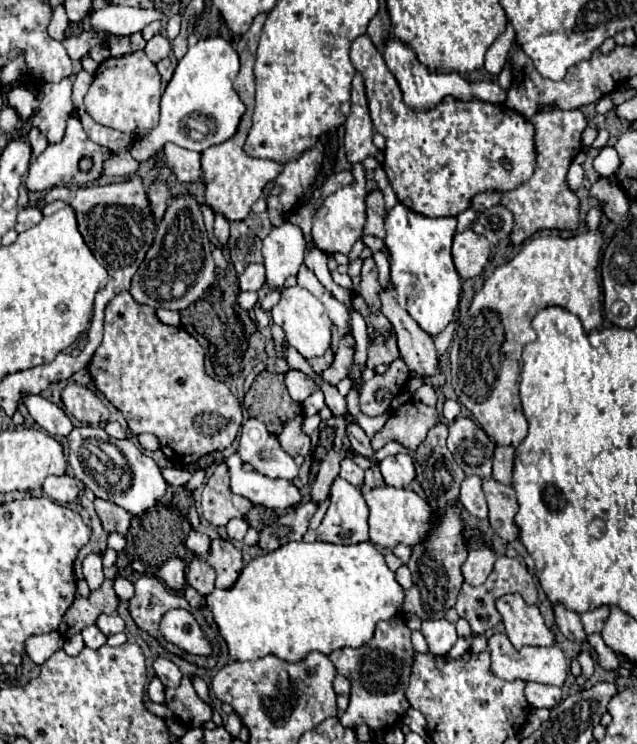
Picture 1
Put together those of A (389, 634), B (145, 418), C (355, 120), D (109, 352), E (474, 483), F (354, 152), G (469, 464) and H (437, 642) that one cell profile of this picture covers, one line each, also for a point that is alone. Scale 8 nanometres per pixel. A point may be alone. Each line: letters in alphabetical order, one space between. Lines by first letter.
A
B D
C F
E
G
H

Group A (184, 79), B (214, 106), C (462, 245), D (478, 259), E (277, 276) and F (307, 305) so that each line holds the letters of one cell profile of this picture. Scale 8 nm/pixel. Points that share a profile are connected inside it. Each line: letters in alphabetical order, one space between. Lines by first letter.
A B
C D
E
F

